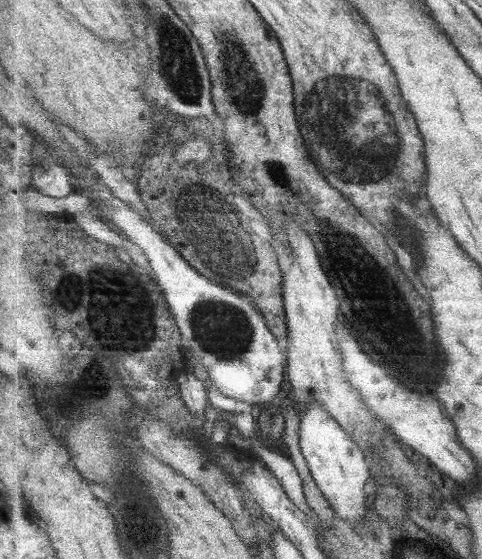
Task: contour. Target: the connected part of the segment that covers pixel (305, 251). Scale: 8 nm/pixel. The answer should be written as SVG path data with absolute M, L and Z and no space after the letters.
M287 220L286 234L288 234L288 243L291 244L288 255L291 264L288 272L284 274L283 283L285 311L289 328L287 380L293 388L297 405L309 404L311 400L321 402L324 408L336 418L338 424L351 436L351 439L356 441L360 448L367 450L371 444L377 444L377 442L383 440L383 432L388 428L385 428L384 424L378 420L376 413L369 409L359 390L347 378L347 372L343 367L341 336L338 332L340 323L340 300L338 300L338 294L336 294L334 286L330 284L326 272L322 270L319 251L308 233L304 232L294 220Z

